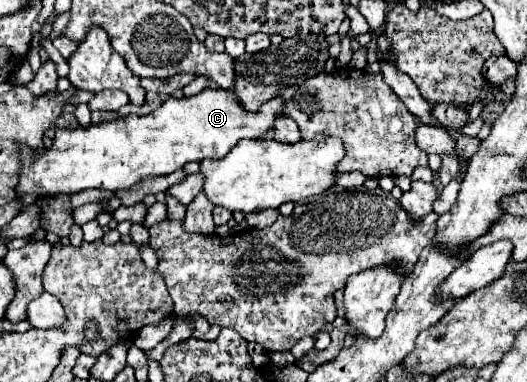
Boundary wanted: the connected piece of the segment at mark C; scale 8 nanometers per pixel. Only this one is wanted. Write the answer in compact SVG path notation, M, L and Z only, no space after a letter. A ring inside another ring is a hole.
M204 90L190 98L168 98L156 112L148 116L126 114L116 120L92 124L76 130L60 128L52 146L40 156L28 146L20 148L20 174L16 196L56 196L76 194L88 188L124 190L146 176L172 174L188 162L204 158L224 158L242 138L260 138L272 128L272 120L280 116L280 98L262 104L258 114L246 112L230 90Z

